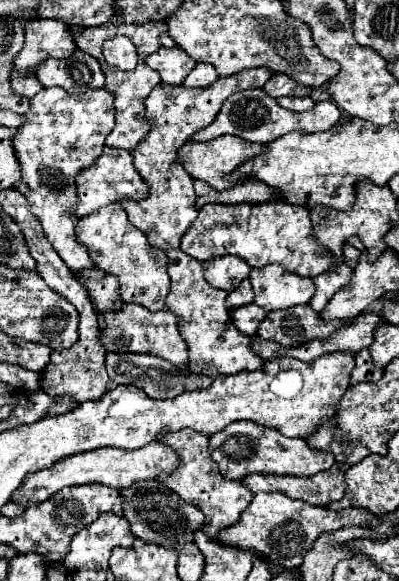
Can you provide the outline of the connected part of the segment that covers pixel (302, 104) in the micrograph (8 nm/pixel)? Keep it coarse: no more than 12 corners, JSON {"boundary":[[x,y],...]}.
{"boundary":[[281,97],[277,103],[289,111],[309,111],[311,97]]}

